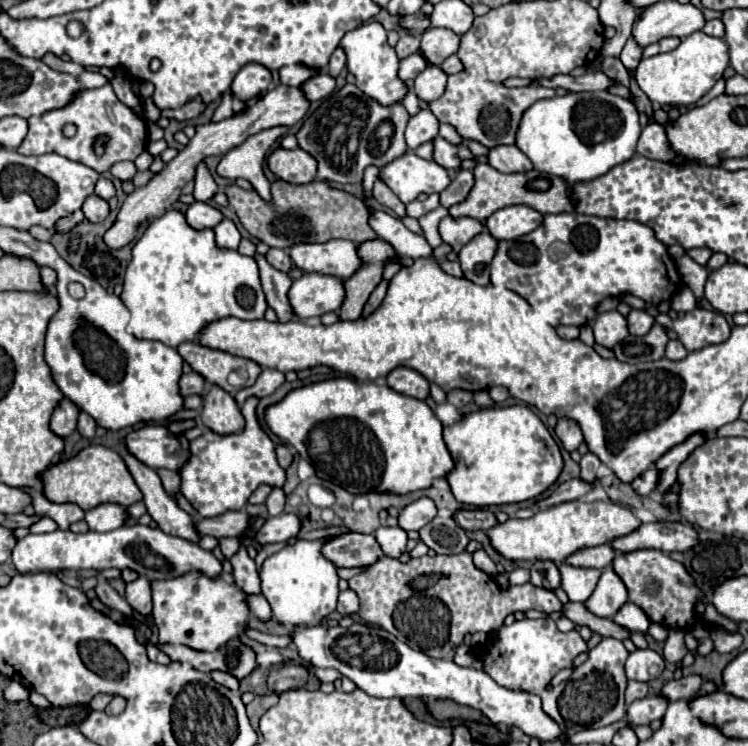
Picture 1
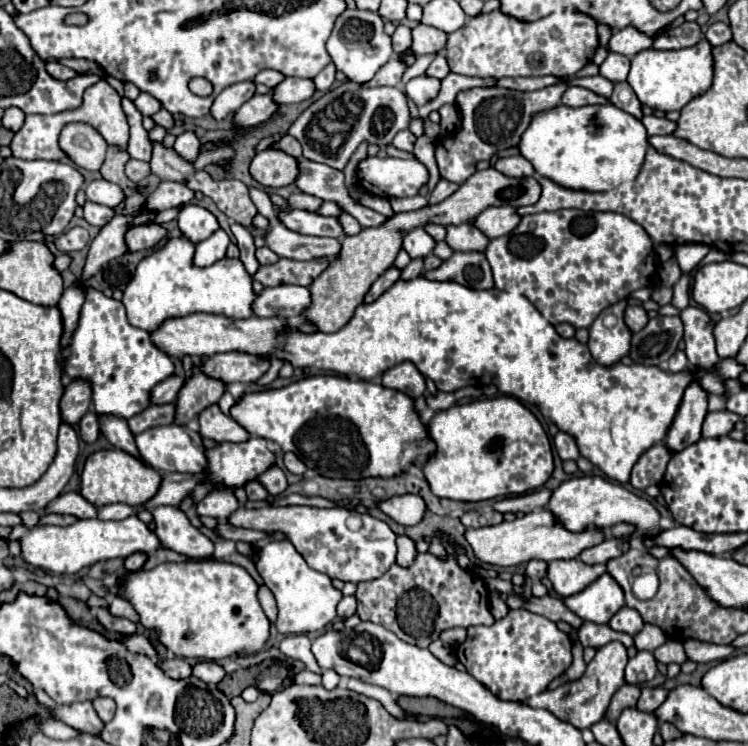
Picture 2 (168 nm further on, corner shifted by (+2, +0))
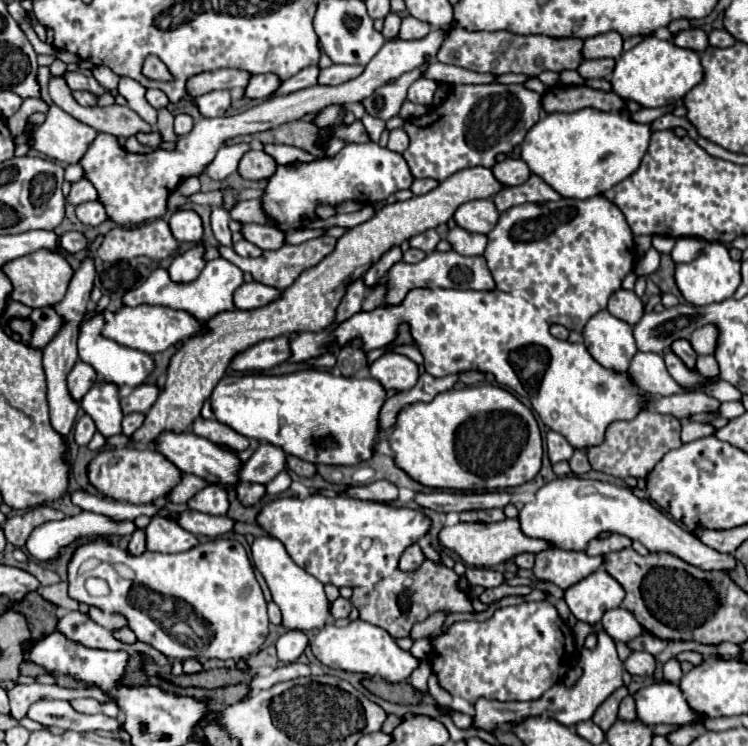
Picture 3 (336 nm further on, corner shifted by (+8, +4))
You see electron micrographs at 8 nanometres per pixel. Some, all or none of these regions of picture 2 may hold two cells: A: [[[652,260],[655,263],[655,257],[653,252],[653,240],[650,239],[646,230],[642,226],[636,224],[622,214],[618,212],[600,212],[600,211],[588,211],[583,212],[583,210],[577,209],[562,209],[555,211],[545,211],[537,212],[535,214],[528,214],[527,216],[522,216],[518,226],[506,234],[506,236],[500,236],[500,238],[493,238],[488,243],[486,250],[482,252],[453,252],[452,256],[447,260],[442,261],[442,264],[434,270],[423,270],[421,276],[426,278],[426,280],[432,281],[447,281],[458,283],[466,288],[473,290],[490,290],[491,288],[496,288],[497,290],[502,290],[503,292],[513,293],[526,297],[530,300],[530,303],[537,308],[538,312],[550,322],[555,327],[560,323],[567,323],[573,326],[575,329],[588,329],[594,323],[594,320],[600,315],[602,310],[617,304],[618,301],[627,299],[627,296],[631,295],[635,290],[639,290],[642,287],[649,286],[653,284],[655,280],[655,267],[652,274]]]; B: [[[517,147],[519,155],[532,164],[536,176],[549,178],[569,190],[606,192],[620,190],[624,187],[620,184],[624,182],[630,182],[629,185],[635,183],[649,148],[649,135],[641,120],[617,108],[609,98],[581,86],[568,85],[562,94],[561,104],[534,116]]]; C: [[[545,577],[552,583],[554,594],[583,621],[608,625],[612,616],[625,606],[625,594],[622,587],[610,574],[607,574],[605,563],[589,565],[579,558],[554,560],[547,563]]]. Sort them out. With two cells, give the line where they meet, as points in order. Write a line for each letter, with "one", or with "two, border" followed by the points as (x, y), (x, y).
A: two, border (483, 252), (489, 263), (495, 286)
B: two, border (561, 103), (574, 107), (593, 103), (611, 103)
C: two, border (606, 573), (599, 575), (580, 591), (560, 598)

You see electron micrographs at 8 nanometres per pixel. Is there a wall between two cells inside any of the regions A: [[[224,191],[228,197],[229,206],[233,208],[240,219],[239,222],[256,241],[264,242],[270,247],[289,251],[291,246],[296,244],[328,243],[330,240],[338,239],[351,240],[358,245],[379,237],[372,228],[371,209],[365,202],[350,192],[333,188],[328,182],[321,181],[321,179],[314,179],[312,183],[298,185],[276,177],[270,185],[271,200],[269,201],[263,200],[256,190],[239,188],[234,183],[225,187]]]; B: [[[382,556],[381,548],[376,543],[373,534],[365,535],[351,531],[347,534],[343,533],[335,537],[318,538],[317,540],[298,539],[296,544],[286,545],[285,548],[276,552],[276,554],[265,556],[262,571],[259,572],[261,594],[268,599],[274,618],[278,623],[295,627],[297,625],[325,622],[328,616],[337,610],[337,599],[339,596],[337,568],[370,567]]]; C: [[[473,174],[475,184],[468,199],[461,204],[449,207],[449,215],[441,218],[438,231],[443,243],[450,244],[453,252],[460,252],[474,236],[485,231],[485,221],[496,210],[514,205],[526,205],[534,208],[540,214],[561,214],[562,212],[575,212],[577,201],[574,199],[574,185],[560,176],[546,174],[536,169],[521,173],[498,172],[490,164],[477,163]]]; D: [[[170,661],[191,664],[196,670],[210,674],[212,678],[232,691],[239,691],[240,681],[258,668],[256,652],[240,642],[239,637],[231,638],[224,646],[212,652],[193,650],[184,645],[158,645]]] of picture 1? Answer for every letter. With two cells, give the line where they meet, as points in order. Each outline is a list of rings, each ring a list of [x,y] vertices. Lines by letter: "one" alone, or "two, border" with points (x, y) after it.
A: one
B: two, border (333, 539), (330, 539), (323, 546), (322, 550), (337, 567)
C: two, border (449, 215), (451, 214), (454, 217), (462, 215), (471, 216), (484, 223)
D: two, border (210, 674), (215, 670), (227, 671), (239, 681)

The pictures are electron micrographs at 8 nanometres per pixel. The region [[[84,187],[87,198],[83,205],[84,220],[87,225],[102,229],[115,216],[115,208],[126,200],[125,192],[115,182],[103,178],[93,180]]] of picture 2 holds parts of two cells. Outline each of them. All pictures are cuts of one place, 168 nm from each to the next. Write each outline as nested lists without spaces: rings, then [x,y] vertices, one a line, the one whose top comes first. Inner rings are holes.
[[[103,178],[93,180],[84,187],[87,200],[112,209],[117,208],[120,203],[126,200],[125,192],[118,184],[103,180]]]
[[[86,200],[83,209],[83,217],[87,225],[97,226],[100,229],[106,226],[112,220],[113,216],[115,216],[115,209],[103,206],[103,204],[90,202],[90,200]]]

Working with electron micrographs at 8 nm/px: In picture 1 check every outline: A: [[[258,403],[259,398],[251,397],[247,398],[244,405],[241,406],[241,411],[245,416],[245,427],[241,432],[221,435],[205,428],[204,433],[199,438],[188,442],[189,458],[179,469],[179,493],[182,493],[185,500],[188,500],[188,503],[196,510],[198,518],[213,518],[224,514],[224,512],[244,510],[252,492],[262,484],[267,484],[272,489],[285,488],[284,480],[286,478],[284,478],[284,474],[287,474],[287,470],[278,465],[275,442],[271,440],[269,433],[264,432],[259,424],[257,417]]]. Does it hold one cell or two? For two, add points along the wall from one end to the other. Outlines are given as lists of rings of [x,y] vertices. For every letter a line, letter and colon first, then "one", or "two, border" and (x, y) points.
A: one

